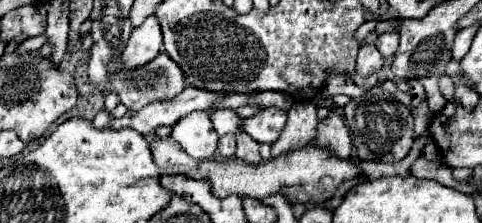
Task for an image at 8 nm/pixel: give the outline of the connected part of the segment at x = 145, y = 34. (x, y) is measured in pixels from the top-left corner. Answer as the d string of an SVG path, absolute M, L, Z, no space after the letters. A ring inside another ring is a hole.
M149 16L141 26L133 28L131 38L129 38L121 58L113 60L109 64L109 72L143 66L143 64L151 62L161 52L161 46L163 46L161 26L155 16Z

